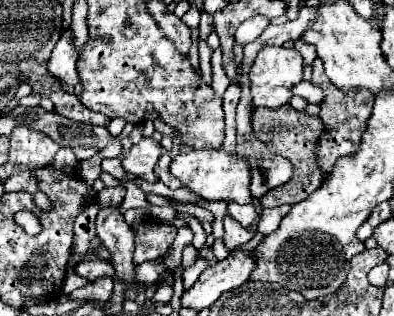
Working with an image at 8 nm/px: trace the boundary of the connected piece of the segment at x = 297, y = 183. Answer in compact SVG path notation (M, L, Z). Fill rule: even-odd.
M291 105L279 107L279 109L255 109L253 131L267 145L271 153L283 155L293 165L293 177L287 181L287 185L275 187L275 191L267 191L267 195L263 195L261 199L263 207L279 207L283 203L295 205L307 199L323 183L323 171L317 167L315 145L317 145L317 139L325 133L325 127L317 115L309 117L301 111L295 111Z

